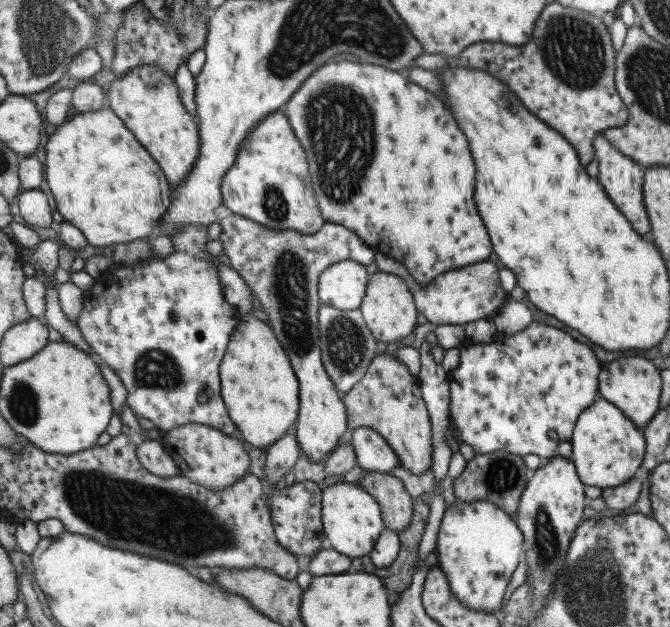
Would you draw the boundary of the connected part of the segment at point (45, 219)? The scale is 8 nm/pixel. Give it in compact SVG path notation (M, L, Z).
M40 189L24 190L18 198L20 216L29 224L49 228L53 224L51 202Z

